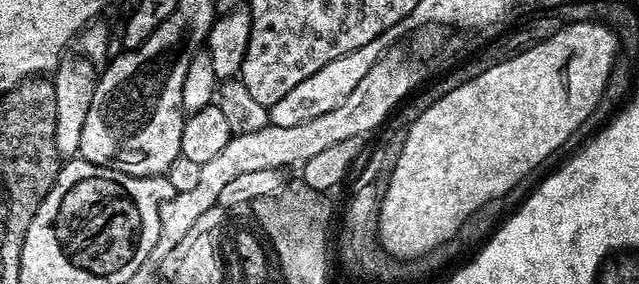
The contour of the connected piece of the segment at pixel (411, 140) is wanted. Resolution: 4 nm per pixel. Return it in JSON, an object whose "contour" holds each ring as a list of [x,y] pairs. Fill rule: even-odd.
{"contour":[[[573,20],[561,25],[560,29],[554,31],[549,38],[543,38],[540,42],[533,42],[531,46],[521,49],[520,53],[486,68],[474,80],[466,80],[466,84],[458,84],[454,92],[446,92],[442,100],[434,100],[426,112],[415,115],[411,119],[406,140],[400,146],[398,164],[394,168],[391,177],[388,178],[388,187],[384,189],[384,196],[378,203],[378,237],[379,244],[385,255],[393,254],[399,260],[409,258],[421,258],[426,252],[438,248],[450,239],[457,237],[459,229],[471,215],[482,208],[487,201],[495,198],[503,199],[508,193],[523,180],[527,174],[532,174],[559,146],[564,146],[572,138],[572,133],[591,116],[596,110],[599,102],[605,101],[604,89],[610,80],[613,70],[618,65],[616,53],[620,50],[620,42],[616,39],[617,31],[603,22],[585,22]]]}

